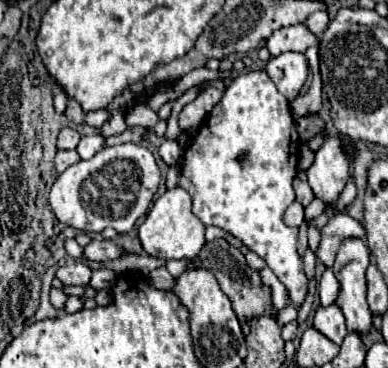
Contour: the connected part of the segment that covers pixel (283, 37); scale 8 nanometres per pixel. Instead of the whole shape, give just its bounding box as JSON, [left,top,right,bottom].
[266,24,318,56]

